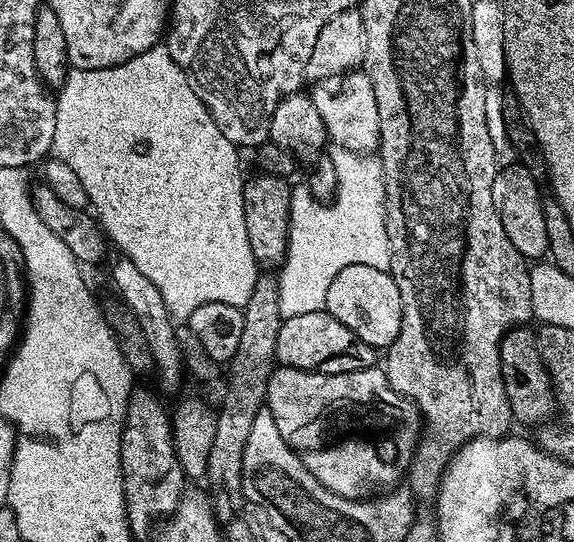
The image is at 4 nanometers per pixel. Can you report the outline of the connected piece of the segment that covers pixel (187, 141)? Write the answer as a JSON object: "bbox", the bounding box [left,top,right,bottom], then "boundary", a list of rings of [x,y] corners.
{"bbox":[51,44,260,320],"boundary":[[[157,44],[146,52],[134,56],[117,66],[110,68],[94,68],[93,70],[69,69],[68,78],[59,87],[55,95],[56,119],[54,120],[54,140],[51,157],[58,162],[70,164],[74,172],[78,172],[78,180],[82,180],[82,188],[86,188],[86,196],[94,207],[95,217],[109,241],[120,248],[119,253],[131,260],[136,268],[161,292],[167,310],[173,319],[186,320],[195,308],[206,303],[224,303],[243,307],[252,294],[253,287],[260,275],[260,265],[250,250],[249,237],[246,236],[246,220],[244,206],[244,175],[240,166],[238,147],[214,124],[210,112],[203,100],[196,94],[196,87],[188,80],[184,69],[170,56],[167,45]]]}

